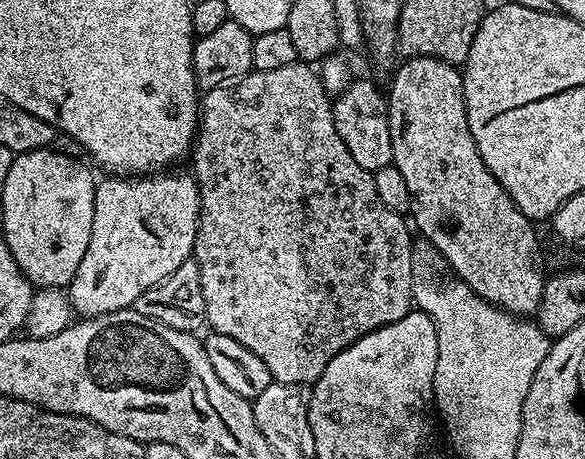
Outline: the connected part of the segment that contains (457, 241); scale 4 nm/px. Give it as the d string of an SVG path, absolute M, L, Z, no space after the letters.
M411 57L400 62L402 65L393 73L393 82L387 85L387 100L389 102L389 126L391 127L391 151L393 152L393 166L402 173L403 179L411 191L413 207L411 210L412 224L418 225L420 236L429 240L438 251L440 260L462 281L471 287L473 293L477 293L484 301L489 301L501 309L507 310L508 313L518 315L536 314L539 307L539 299L543 295L543 287L547 280L547 273L541 270L541 245L537 242L537 233L534 222L530 221L519 207L503 191L499 179L487 171L483 159L479 155L479 147L475 147L475 139L471 139L471 127L467 127L467 107L465 106L465 96L463 95L463 79L461 78L462 70L456 65L449 65L445 61L440 61L434 57Z

